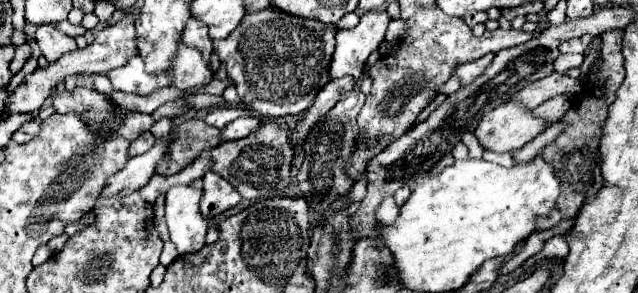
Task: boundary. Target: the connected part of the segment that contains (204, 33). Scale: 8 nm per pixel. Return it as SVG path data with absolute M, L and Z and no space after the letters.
M188 19L188 25L182 33L182 41L188 45L188 47L194 47L202 53L206 65L210 65L210 53L212 53L212 41L208 37L208 29L204 29L204 25L200 25L198 21L194 19Z

